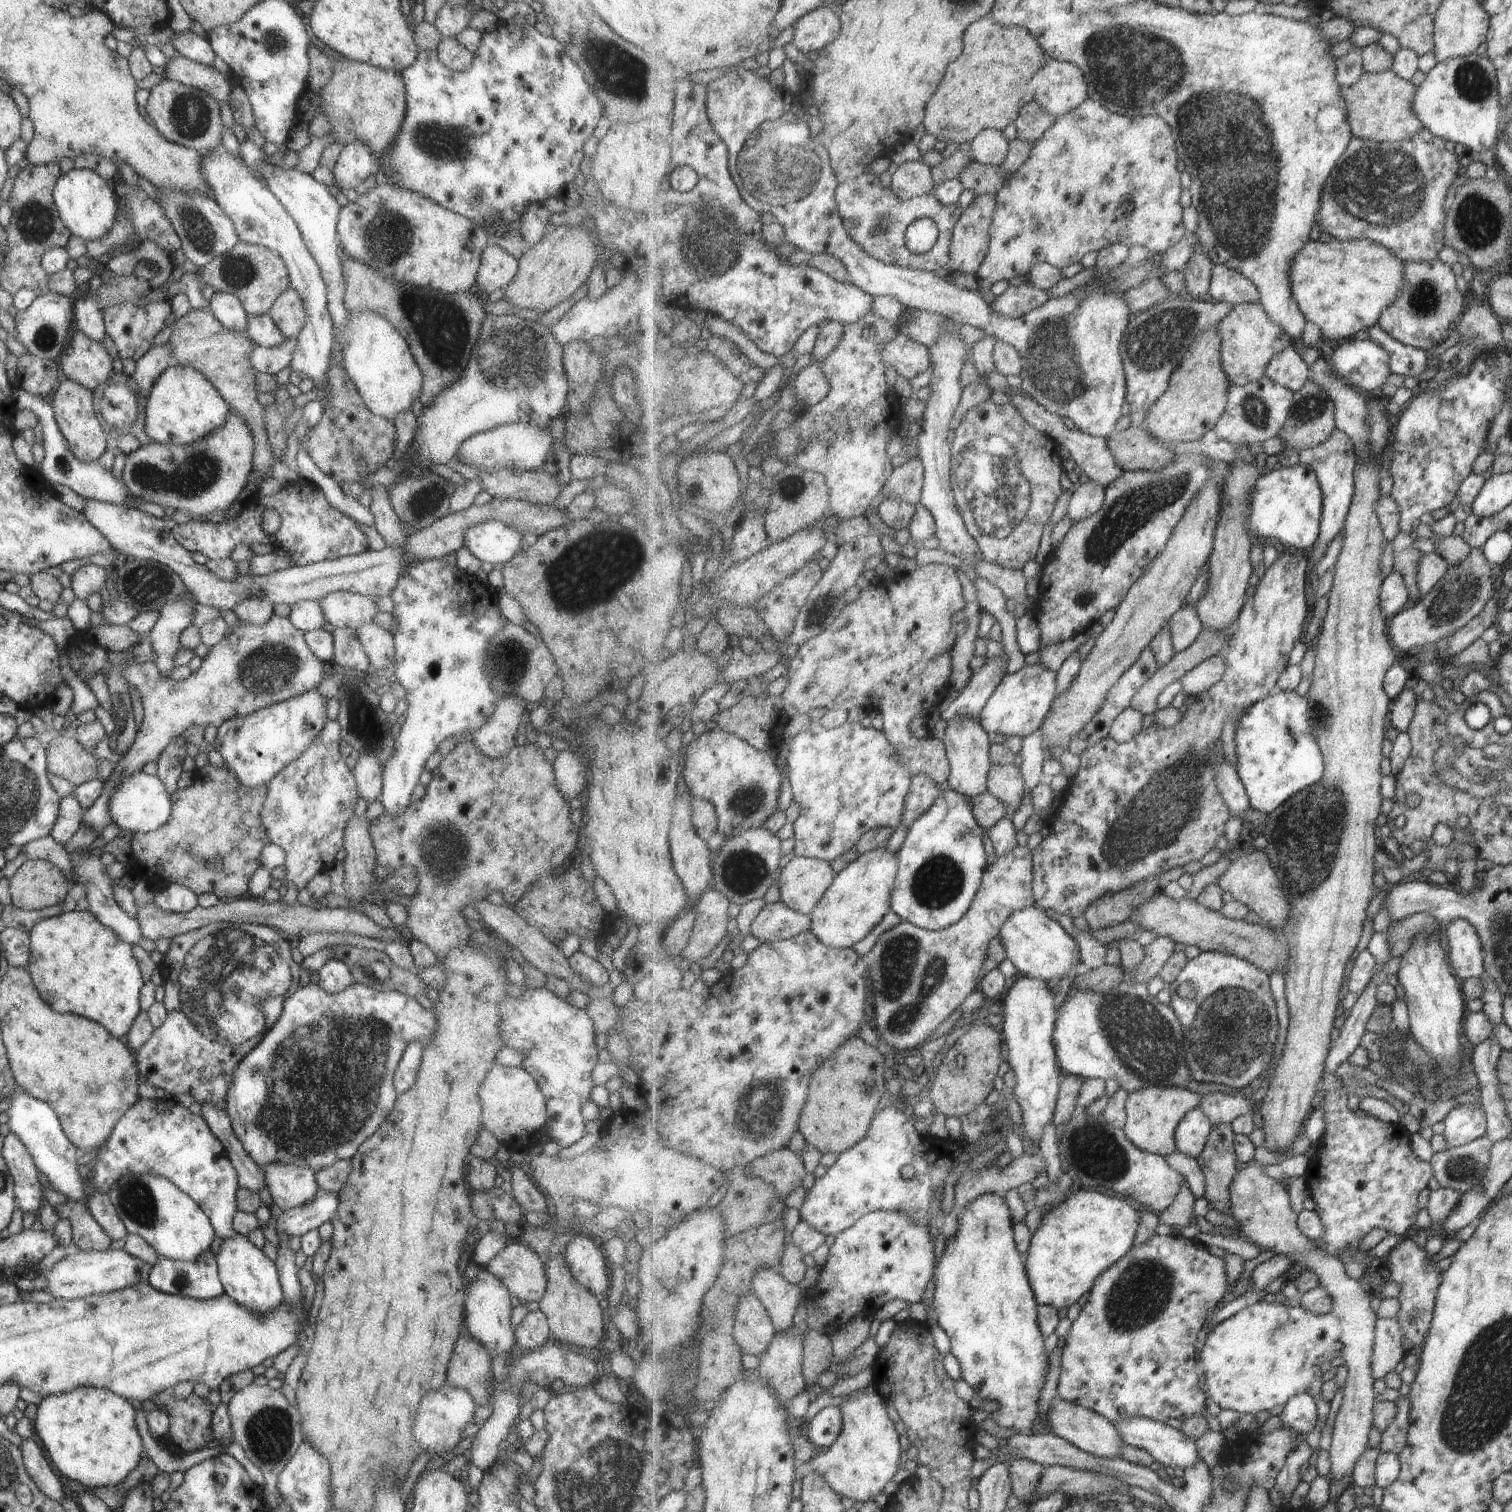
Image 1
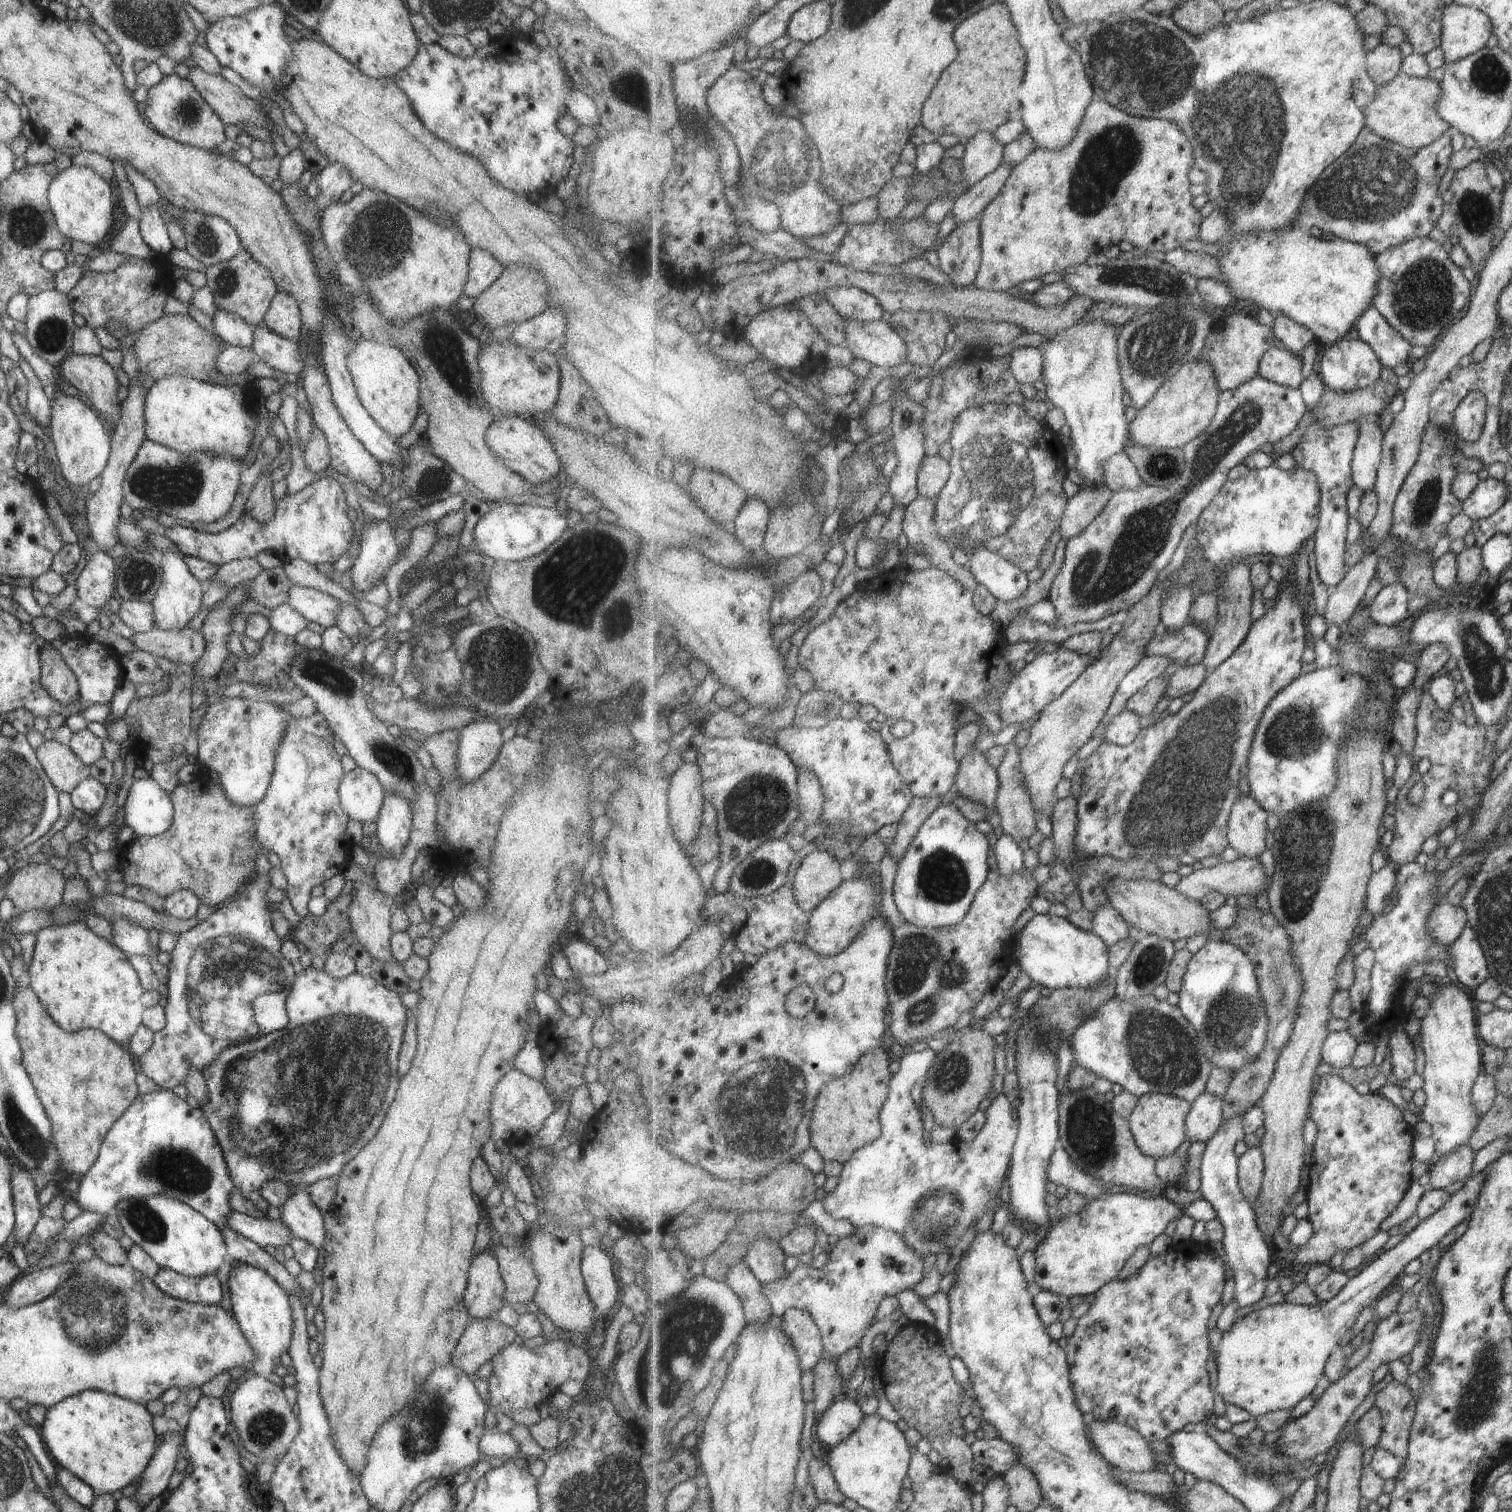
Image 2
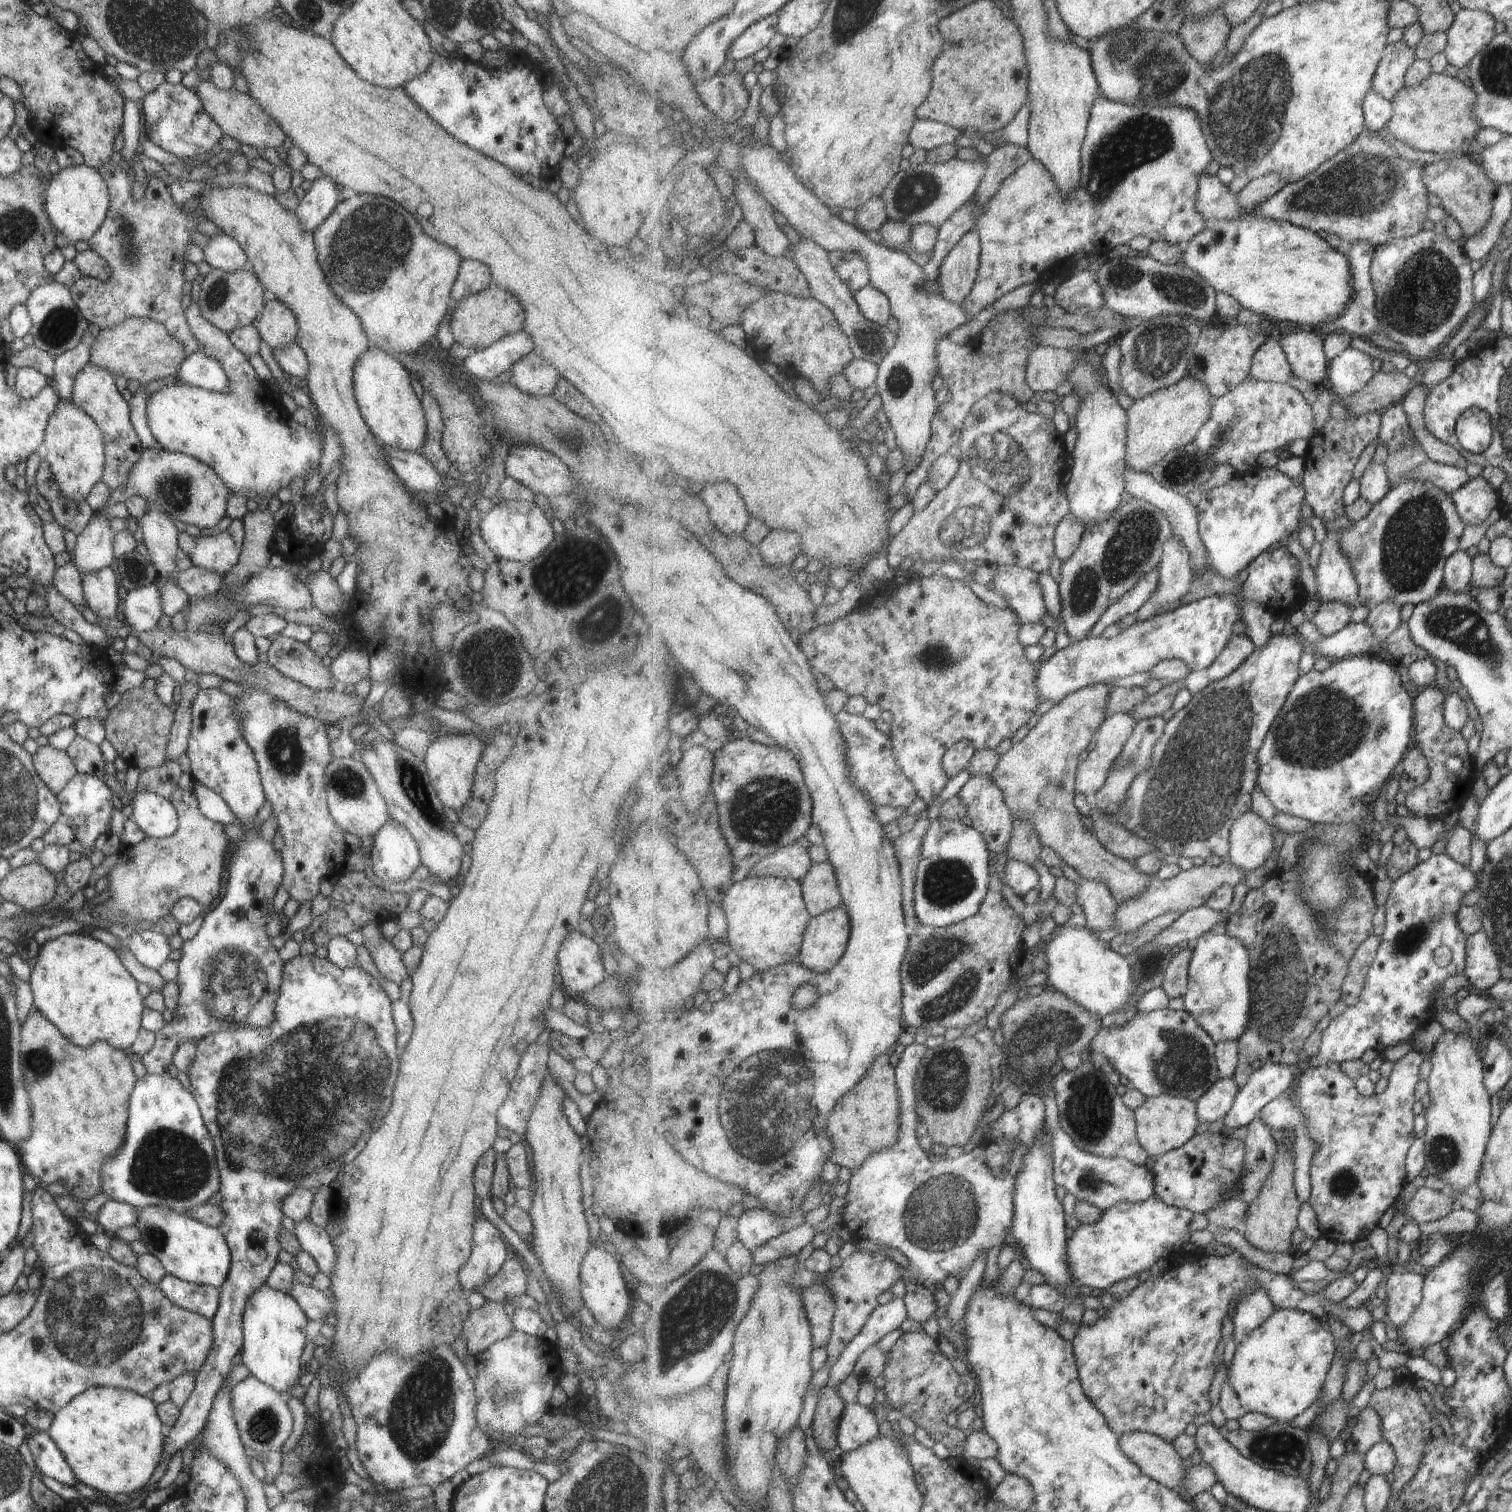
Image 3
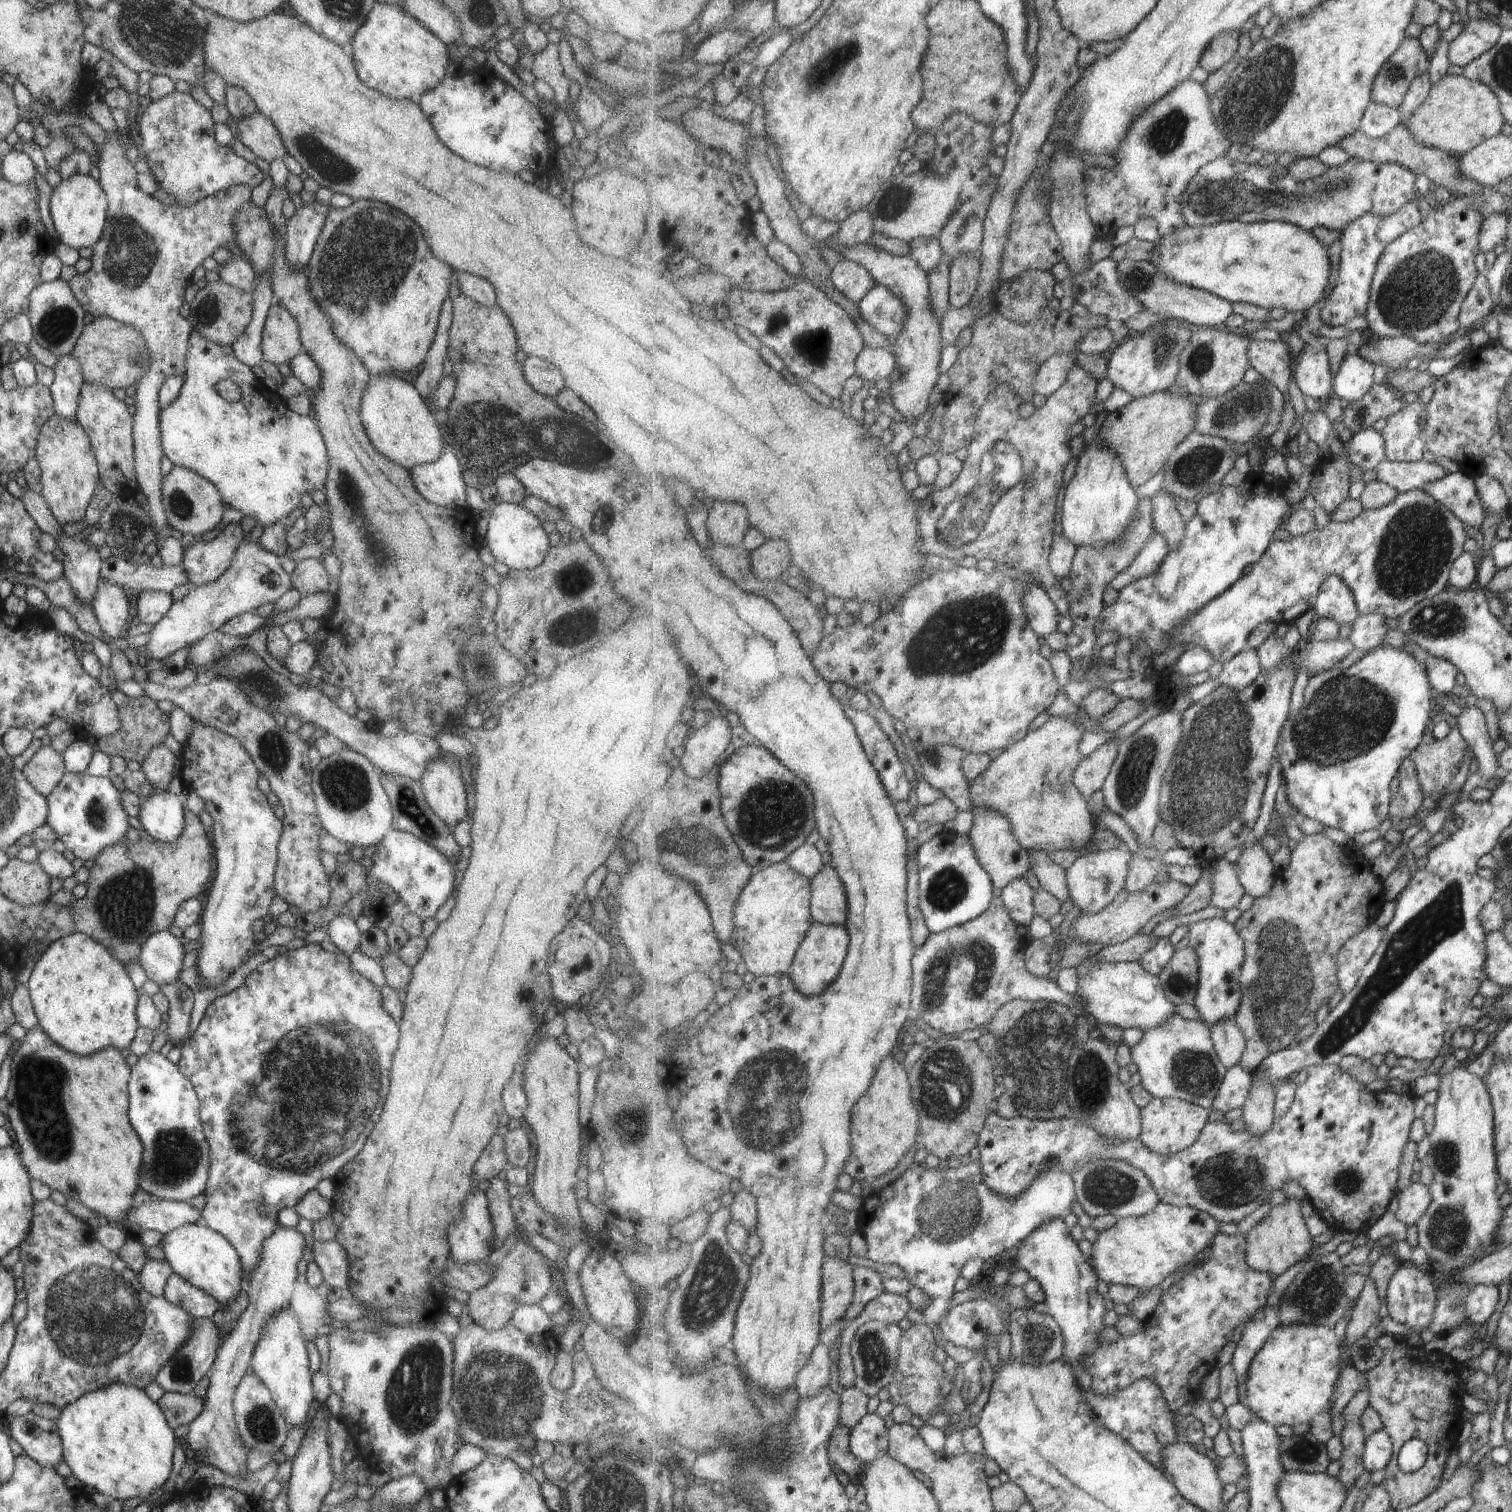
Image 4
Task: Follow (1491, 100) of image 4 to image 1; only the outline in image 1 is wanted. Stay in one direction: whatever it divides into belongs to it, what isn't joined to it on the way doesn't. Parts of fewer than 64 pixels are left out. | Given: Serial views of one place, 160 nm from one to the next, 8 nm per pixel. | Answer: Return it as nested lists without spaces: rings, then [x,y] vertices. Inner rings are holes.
[[[1388,70],[1382,73],[1365,73],[1355,84],[1352,84],[1348,87],[1341,87],[1341,94],[1343,100],[1346,100],[1346,111],[1348,114],[1348,125],[1351,127],[1353,136],[1357,136],[1357,138],[1361,138],[1361,140],[1371,140],[1371,142],[1381,142],[1381,143],[1392,143],[1399,142],[1402,140],[1411,140],[1411,138],[1415,138],[1419,132],[1423,132],[1425,130],[1425,126],[1421,124],[1417,115],[1413,112],[1414,107],[1412,106],[1412,102],[1414,101],[1415,93],[1417,92],[1417,87],[1413,86],[1411,82],[1406,81],[1403,77],[1400,77],[1395,71]]]

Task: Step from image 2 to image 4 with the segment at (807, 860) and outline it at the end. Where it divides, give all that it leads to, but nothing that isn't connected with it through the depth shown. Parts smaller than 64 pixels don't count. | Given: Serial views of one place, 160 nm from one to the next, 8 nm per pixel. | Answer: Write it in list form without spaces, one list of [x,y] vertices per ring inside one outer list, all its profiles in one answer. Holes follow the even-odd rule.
[[[825,865],[811,879],[811,910],[817,923],[845,925],[848,919],[846,888],[835,867]]]

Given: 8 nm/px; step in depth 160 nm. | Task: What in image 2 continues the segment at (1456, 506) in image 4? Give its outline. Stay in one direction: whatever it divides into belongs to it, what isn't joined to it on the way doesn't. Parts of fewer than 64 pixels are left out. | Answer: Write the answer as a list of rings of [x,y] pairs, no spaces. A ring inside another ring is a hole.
[[[1479,480],[1473,492],[1463,500],[1463,514],[1473,522],[1488,518],[1506,501],[1507,488],[1503,481]]]

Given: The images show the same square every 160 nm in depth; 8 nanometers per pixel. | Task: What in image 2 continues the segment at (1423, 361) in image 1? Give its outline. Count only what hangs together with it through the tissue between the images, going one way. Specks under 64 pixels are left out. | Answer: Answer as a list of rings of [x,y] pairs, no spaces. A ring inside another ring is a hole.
[[[1374,305],[1369,306],[1367,312],[1355,322],[1354,329],[1358,332],[1359,339],[1373,348],[1383,367],[1392,371],[1399,364],[1410,365],[1413,361],[1411,352],[1414,346],[1387,323]]]

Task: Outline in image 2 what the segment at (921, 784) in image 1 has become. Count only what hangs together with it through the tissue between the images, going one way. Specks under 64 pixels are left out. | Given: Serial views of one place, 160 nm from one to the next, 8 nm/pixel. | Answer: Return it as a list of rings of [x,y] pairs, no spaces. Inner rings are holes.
[[[915,796],[911,806],[899,824],[899,832],[895,836],[895,842],[891,847],[887,848],[889,856],[897,864],[901,864],[905,852],[909,852],[909,846],[913,846],[917,834],[921,830],[921,826],[929,820],[929,816],[934,814],[941,806],[943,798],[935,796],[935,798],[923,798]]]

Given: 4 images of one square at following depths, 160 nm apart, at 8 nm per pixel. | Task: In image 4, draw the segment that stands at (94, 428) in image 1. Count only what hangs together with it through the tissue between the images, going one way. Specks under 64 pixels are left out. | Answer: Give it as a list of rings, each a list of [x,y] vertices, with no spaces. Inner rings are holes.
[[[55,412],[41,425],[34,448],[40,468],[40,495],[61,526],[83,518],[93,490],[99,483],[98,468],[83,427],[75,420],[65,420]]]

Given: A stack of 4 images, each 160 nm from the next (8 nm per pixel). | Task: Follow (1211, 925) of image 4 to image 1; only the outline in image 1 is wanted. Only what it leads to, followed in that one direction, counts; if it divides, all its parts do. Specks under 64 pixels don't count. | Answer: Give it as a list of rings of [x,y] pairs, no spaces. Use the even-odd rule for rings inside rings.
[[[1202,951],[1168,986],[1171,994],[1168,1005],[1178,1014],[1184,1028],[1184,1055],[1193,1080],[1242,1089],[1265,1074],[1275,1056],[1279,1032],[1277,1004],[1269,975],[1238,956]],[[1183,982],[1194,984],[1193,1000],[1177,996],[1177,988]]]

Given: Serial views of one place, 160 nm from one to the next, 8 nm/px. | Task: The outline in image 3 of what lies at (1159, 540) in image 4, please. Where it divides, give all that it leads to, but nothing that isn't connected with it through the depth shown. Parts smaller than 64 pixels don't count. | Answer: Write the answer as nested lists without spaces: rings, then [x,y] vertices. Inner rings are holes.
[[[1157,566],[1149,575],[1144,576],[1118,603],[1112,604],[1102,619],[1091,629],[1091,637],[1101,637],[1107,626],[1119,623],[1123,618],[1136,612],[1151,598],[1159,586],[1160,572]]]

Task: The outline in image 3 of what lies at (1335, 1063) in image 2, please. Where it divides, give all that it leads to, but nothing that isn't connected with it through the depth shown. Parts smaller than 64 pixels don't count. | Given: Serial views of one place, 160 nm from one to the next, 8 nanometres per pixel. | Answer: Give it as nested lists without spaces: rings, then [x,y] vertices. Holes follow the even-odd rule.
[[[1445,853],[1433,855],[1420,862],[1412,871],[1400,876],[1395,882],[1386,910],[1381,944],[1371,965],[1360,1001],[1354,1007],[1347,1007],[1339,1017],[1331,1020],[1322,1032],[1319,1052],[1309,1059],[1312,1066],[1322,1067],[1329,1063],[1345,1063],[1361,1059],[1370,1048],[1381,1051],[1399,1042],[1412,1043],[1417,1030],[1424,1028],[1433,1016],[1433,992],[1441,987],[1447,976],[1462,974],[1466,958],[1466,936],[1457,928],[1455,913],[1461,906],[1460,899],[1477,884],[1477,876],[1462,864],[1448,858]]]

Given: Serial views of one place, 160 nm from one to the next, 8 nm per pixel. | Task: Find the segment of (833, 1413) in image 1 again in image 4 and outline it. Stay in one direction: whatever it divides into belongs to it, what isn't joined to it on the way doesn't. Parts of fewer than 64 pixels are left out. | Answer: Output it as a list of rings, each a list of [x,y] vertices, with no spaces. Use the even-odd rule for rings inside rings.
[[[867,1413],[862,1421],[850,1430],[850,1449],[865,1464],[889,1453],[889,1429],[883,1418]]]

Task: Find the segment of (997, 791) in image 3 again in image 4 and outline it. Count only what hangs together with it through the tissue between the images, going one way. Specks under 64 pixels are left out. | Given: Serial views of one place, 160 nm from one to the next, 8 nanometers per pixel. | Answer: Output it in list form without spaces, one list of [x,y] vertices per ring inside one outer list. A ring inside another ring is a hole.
[[[989,805],[975,807],[972,811],[973,825],[969,832],[973,841],[978,859],[991,875],[996,888],[1002,890],[1015,879],[1024,877],[1031,870],[1031,862],[1028,850],[1023,848],[1018,838],[1014,835],[1010,820],[997,809]]]

